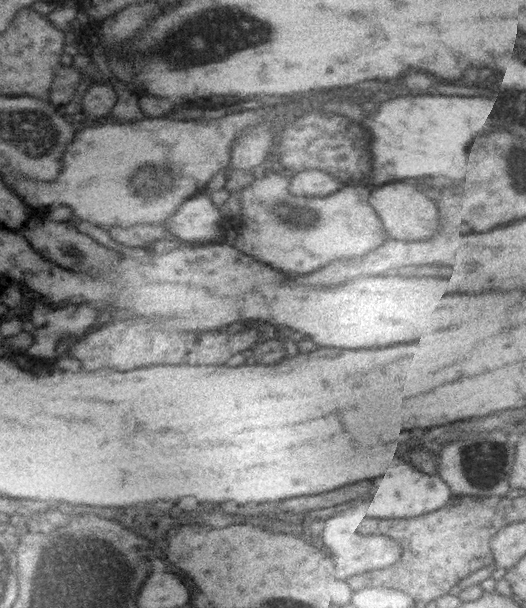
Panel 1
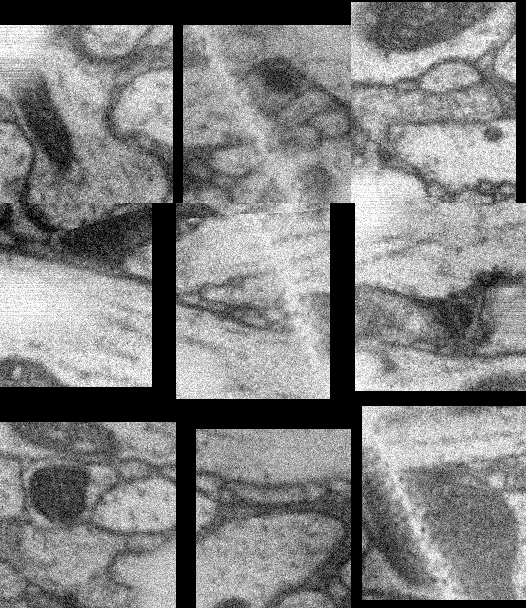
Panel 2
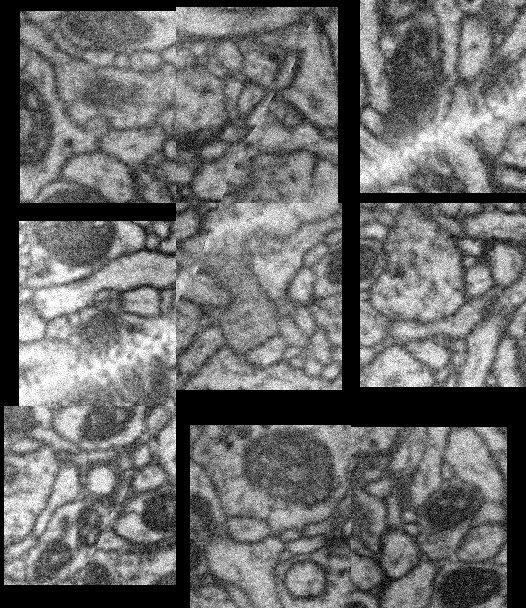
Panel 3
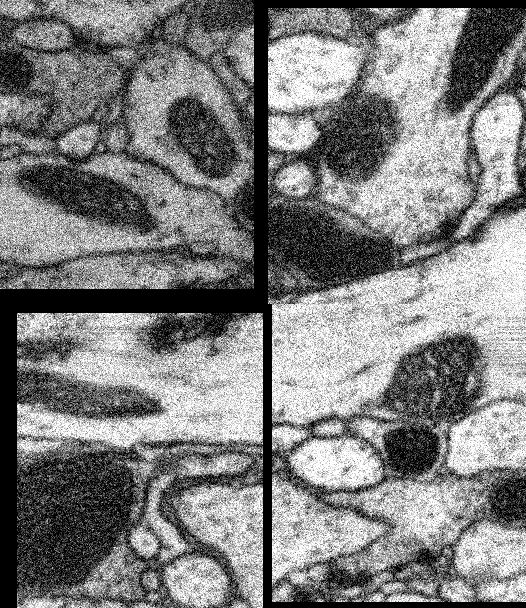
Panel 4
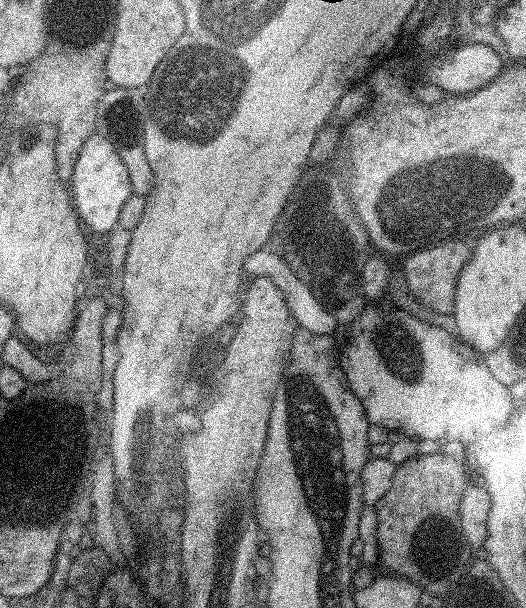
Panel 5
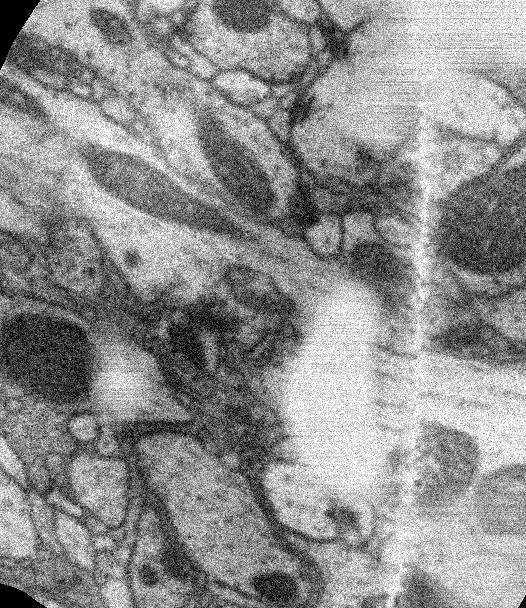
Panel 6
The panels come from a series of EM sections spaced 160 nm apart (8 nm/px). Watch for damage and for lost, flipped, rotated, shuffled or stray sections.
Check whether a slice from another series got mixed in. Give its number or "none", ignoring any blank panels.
3

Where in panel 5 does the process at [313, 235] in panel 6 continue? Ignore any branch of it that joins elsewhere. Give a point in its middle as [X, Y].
[303, 303]

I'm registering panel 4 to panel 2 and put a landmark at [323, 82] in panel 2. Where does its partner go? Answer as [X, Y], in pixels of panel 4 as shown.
[184, 14]

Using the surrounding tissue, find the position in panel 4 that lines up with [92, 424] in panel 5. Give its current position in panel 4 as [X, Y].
[116, 453]

